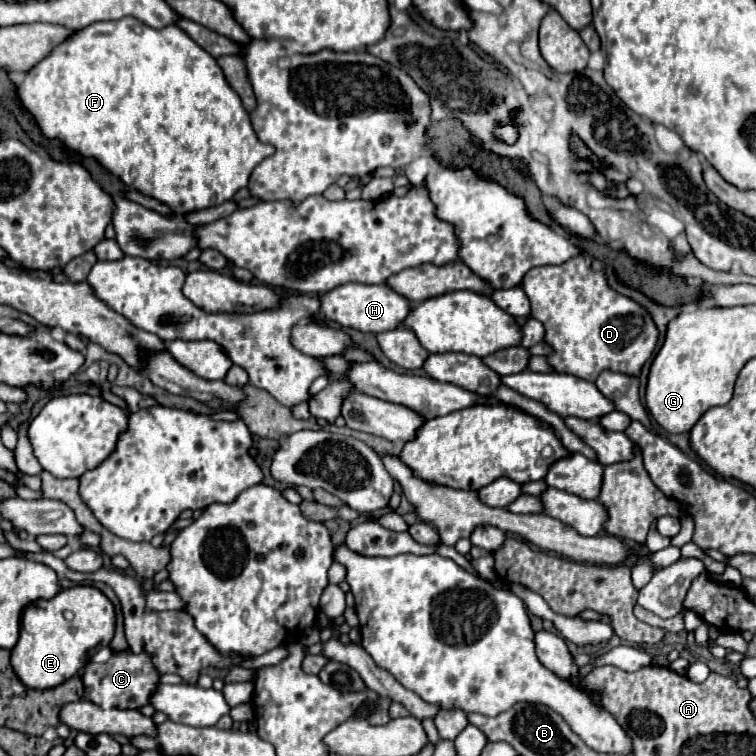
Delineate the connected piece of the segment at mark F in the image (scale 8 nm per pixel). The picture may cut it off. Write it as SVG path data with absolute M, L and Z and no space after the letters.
M121 18L117 22L95 22L95 24L89 24L87 28L81 28L71 38L61 42L45 60L41 60L35 68L31 68L25 74L25 80L19 86L19 98L25 104L25 108L35 116L35 120L37 120L37 124L39 124L39 128L41 128L45 138L59 138L67 148L79 152L81 156L95 158L111 174L119 176L127 186L133 186L141 194L151 196L157 202L169 206L171 212L175 212L175 214L197 212L197 210L219 206L219 204L231 200L237 190L247 186L253 168L263 158L267 158L267 156L271 156L275 152L275 148L271 144L261 144L259 142L259 138L257 138L257 134L255 134L255 130L251 126L249 114L247 114L247 110L241 104L241 98L227 84L227 80L223 76L223 70L217 64L217 60L211 54L207 54L195 40L191 40L191 36L187 32L183 32L177 26L167 26L167 28L155 30L155 28L149 28L147 24L143 24L137 18Z

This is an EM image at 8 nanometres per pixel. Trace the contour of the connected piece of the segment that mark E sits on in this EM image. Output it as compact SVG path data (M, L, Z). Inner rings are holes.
M73 586L51 600L35 600L23 612L19 642L11 650L11 666L17 678L35 690L47 690L79 674L93 654L109 646L115 632L115 608L95 586Z

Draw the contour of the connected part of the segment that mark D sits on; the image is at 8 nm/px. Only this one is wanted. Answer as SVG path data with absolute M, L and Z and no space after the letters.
M575 256L573 260L561 264L561 266L539 266L531 268L525 274L525 280L521 282L521 288L525 290L529 302L531 302L531 316L543 322L545 326L545 342L553 348L553 352L547 356L549 364L557 372L573 374L583 380L593 382L599 372L613 368L615 372L623 374L639 374L639 368L651 358L657 340L659 340L659 330L651 318L651 314L637 304L635 300L615 292L607 284L607 276L601 270L593 270L587 262L585 256Z

